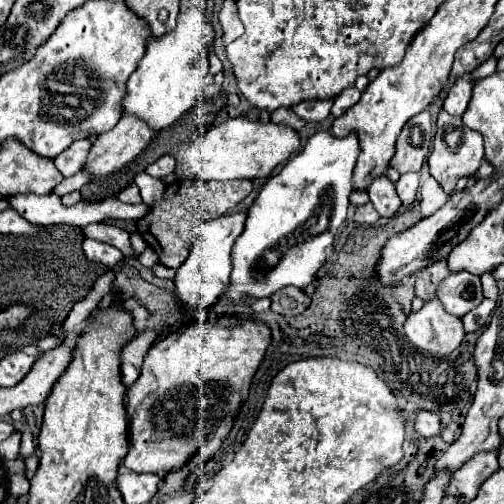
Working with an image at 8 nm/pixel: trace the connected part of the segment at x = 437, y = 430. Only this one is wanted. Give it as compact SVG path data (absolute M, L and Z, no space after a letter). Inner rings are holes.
M426 410L418 412L416 432L420 432L426 438L434 438L434 436L440 436L442 430L444 430L444 424L442 424L442 418L438 414L426 412Z

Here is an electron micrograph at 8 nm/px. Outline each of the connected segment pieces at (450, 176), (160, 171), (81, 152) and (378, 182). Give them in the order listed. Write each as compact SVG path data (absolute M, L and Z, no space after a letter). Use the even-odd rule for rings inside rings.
M440 108L438 120L436 120L436 136L434 136L434 146L432 146L432 154L428 158L430 164L430 174L438 180L438 184L450 192L456 186L456 180L462 176L474 176L476 170L480 168L480 160L484 156L484 144L482 144L482 136L476 134L470 128L464 128L462 116L448 116L448 112L444 112Z
M166 154L166 156L158 158L154 164L150 164L150 166L146 168L146 172L148 172L150 176L154 176L154 178L162 178L162 176L168 176L170 172L174 172L174 166L176 166L176 160Z
M76 140L68 150L64 150L60 156L54 158L56 168L64 176L74 176L76 172L80 172L84 168L84 160L88 158L90 148L92 148L90 140Z
M376 176L376 180L372 180L372 184L368 186L368 196L378 214L386 218L394 216L402 206L400 198L396 196L396 184L386 176Z

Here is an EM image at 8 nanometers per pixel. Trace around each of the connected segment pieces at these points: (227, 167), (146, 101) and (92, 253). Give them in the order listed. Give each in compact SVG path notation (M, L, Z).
M246 116L230 118L208 132L204 132L196 142L188 146L178 158L178 174L182 178L202 178L202 180L234 180L234 178L268 178L272 170L288 160L300 146L296 130L282 124L262 124Z
M186 8L178 14L176 28L168 36L158 36L148 42L144 58L128 78L126 98L122 100L124 114L136 114L152 128L162 130L176 122L200 96L208 74L208 48L214 42L214 28L196 8Z
M86 238L82 242L82 248L84 248L84 254L88 256L88 260L94 260L94 262L100 262L100 264L106 264L106 266L116 266L118 262L124 260L124 254L118 248L106 244L106 242Z

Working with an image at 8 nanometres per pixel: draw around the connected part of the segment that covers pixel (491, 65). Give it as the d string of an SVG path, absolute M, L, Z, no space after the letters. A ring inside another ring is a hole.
M492 56L492 58L488 58L488 62L484 62L478 70L474 70L472 74L470 74L470 80L474 82L474 80L478 80L478 78L482 78L482 76L488 76L488 74L492 74L494 70L496 70L496 64L498 64L498 58L496 56Z

